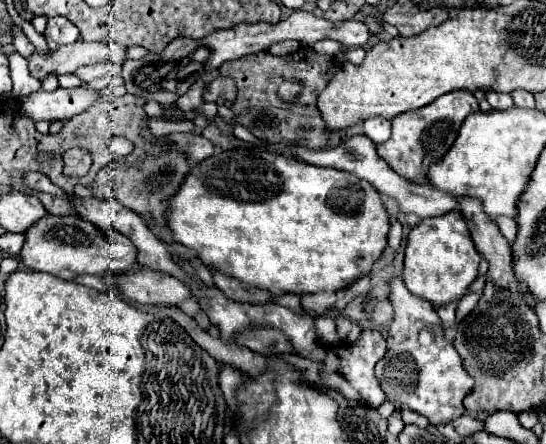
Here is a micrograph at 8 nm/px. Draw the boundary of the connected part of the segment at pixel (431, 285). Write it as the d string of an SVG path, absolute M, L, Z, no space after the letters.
M459 210L437 218L425 218L411 228L405 248L403 282L407 290L433 306L443 306L459 300L479 274L481 254L475 250L467 224Z

